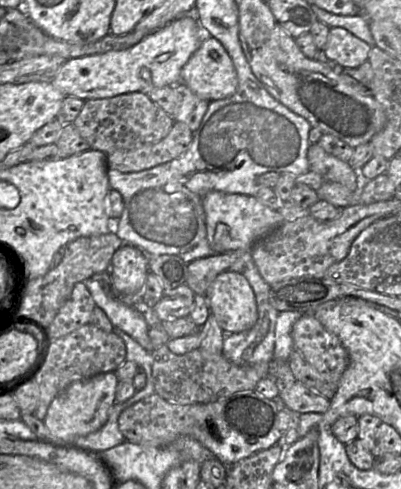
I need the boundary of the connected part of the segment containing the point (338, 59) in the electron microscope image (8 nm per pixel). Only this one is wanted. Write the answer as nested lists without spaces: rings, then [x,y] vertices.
[[[342,27],[330,29],[325,54],[343,68],[356,68],[368,61],[372,47]]]

